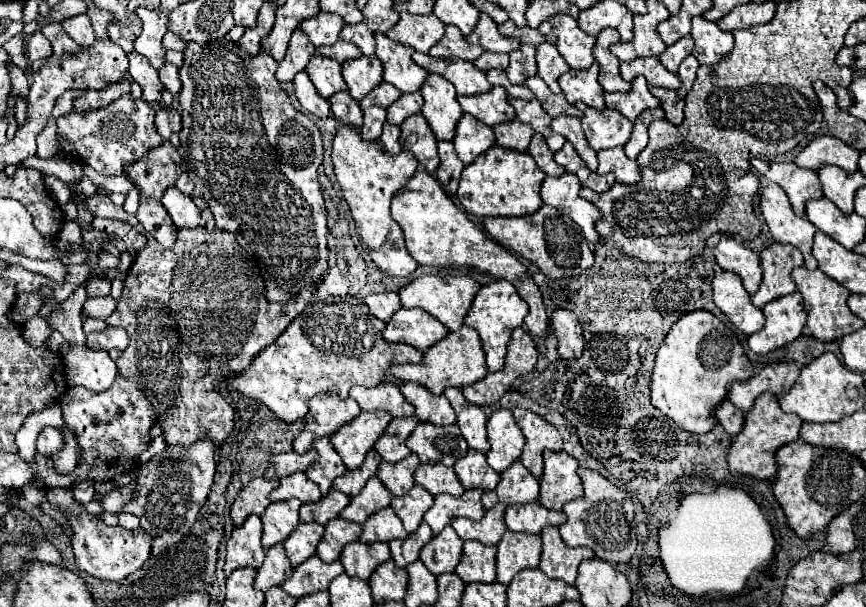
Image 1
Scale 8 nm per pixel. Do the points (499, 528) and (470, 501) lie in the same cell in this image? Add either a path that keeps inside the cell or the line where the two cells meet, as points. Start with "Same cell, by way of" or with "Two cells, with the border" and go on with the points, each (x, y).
Two cells, with the border (451, 525), (453, 523), (453, 520), (457, 518), (468, 518), (472, 519), (472, 521), (481, 521), (482, 517), (484, 517), (485, 515), (485, 510)

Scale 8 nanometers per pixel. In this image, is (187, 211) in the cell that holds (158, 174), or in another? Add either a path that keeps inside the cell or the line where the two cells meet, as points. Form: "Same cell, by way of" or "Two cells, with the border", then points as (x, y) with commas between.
Two cells, with the border (175, 186), (166, 189), (166, 192), (162, 195), (161, 202), (177, 228)

